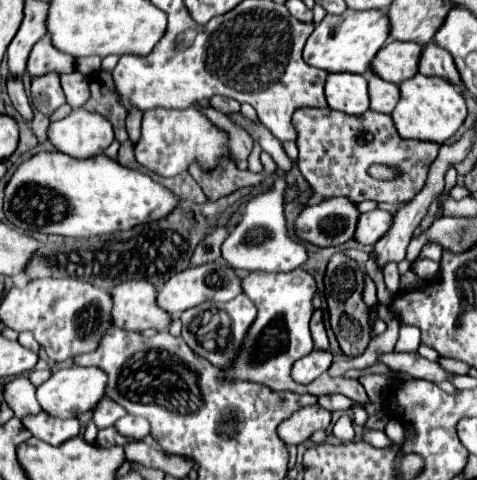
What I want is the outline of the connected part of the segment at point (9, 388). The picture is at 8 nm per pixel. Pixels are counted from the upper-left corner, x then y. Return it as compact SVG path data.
M15 377L13 381L5 383L3 399L9 405L9 409L15 413L15 417L23 417L23 415L41 411L39 403L35 399L35 387L27 377Z

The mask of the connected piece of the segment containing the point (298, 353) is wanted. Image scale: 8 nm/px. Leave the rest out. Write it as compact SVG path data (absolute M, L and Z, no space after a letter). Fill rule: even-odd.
M303 269L289 273L265 273L265 271L249 273L243 279L243 293L255 303L259 313L257 319L251 323L247 335L243 337L237 357L223 369L223 379L251 381L275 391L299 393L301 385L297 385L291 379L291 367L297 359L313 351L309 319L313 315L311 299L315 291L317 291L315 279ZM279 359L293 359L293 361L279 361ZM261 363L265 363L263 383L261 383Z

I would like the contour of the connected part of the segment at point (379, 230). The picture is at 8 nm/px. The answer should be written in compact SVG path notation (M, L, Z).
M383 209L361 213L355 231L355 241L363 245L375 245L377 239L391 229L391 223L393 223L393 215Z

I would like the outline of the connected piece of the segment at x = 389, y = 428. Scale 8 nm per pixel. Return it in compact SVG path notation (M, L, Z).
M396 417L390 418L384 431L393 442L399 444L404 442L404 436L400 436L400 420Z

